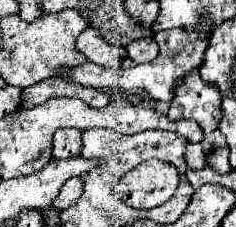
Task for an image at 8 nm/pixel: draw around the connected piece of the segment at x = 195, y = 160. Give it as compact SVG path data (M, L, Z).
M188 143L186 161L188 161L188 167L190 167L190 169L200 169L200 167L206 163L206 155L204 155L204 151L202 151L202 145L198 145L198 143Z

